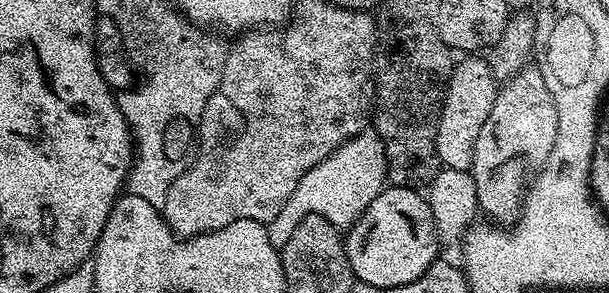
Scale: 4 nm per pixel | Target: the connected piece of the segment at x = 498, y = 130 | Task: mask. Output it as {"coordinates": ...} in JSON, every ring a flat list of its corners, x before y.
{"coordinates":[[523,68,498,88,495,107,491,107,491,115,487,115,487,123,483,123,482,129,479,130,479,140,475,142,475,159,471,170,475,179,477,208,484,216,485,213,489,216,486,218,490,222,501,227,516,225,521,217,521,207,525,203,527,182,547,163,557,142,558,131,559,115,555,99,551,91,547,91,547,83,540,68]]}

